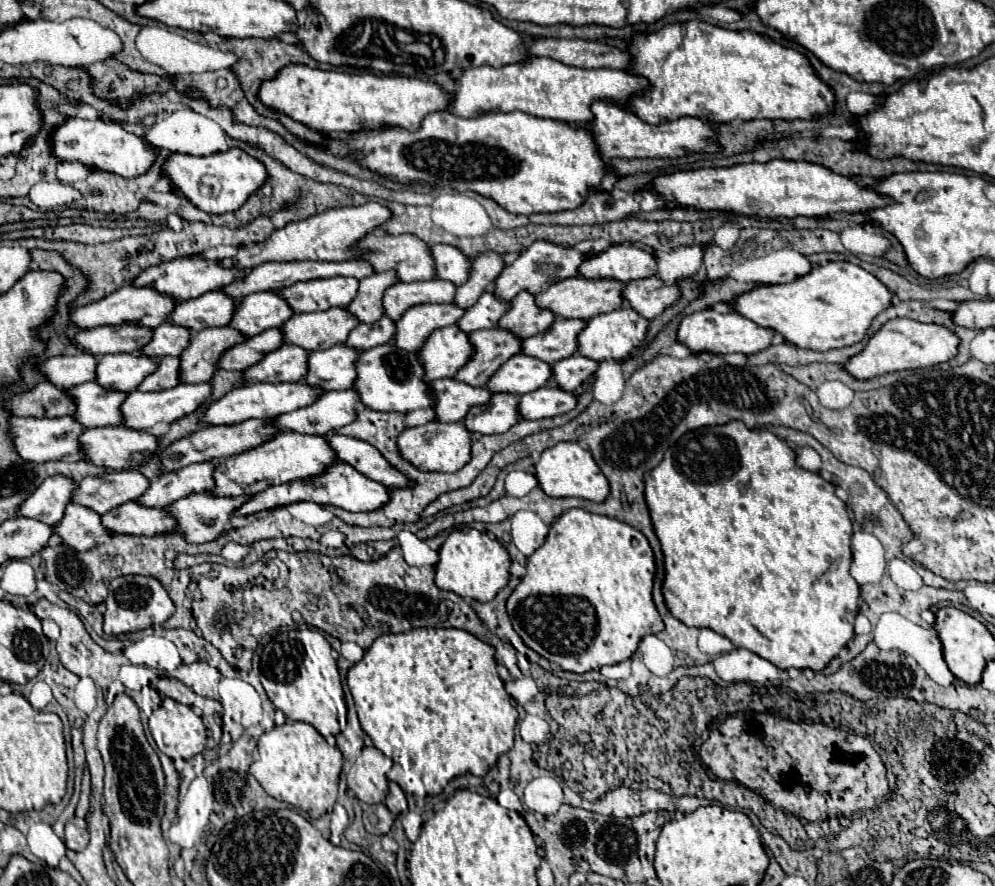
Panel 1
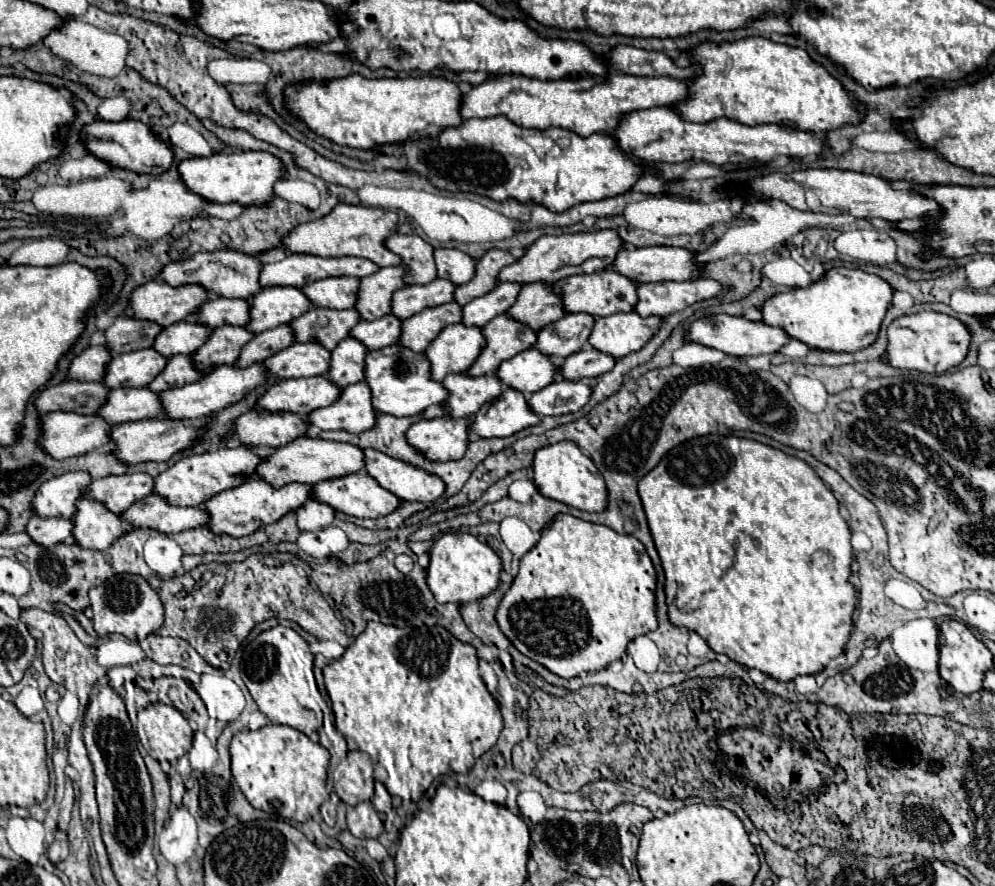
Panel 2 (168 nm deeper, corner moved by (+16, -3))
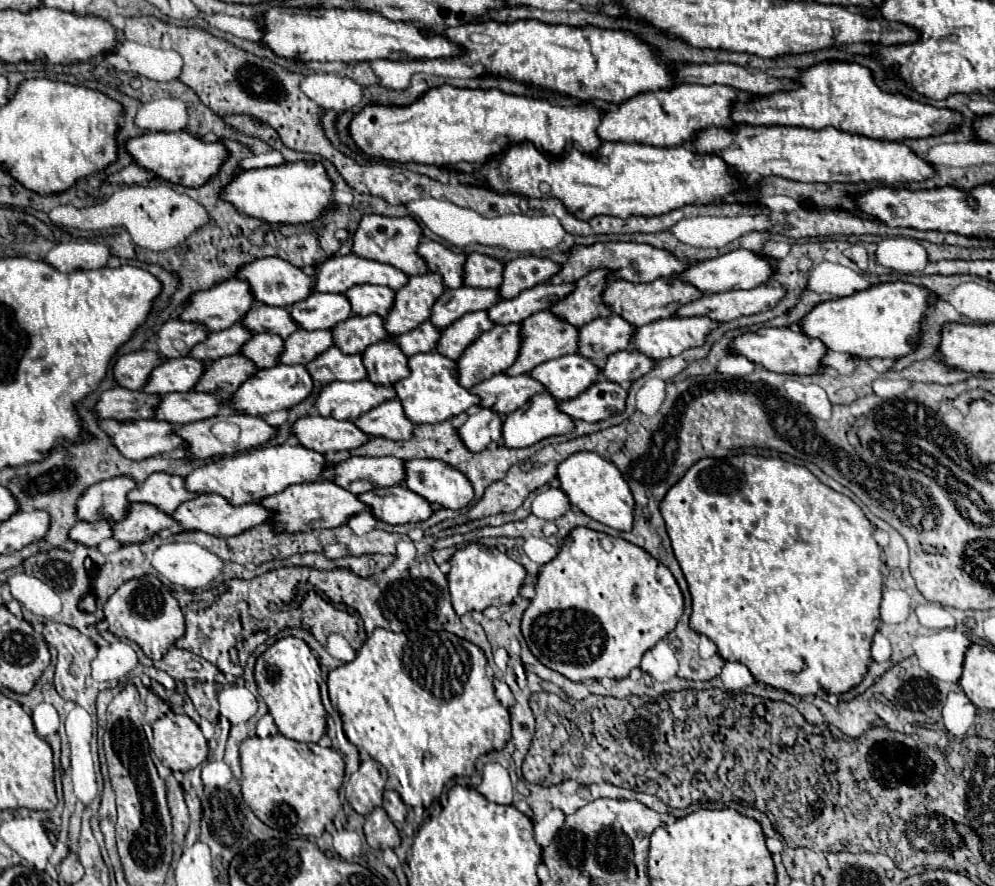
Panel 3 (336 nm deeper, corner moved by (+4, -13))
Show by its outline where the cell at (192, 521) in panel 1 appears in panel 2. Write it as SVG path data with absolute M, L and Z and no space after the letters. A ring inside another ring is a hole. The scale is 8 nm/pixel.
M260 479L244 481L236 489L228 489L228 493L220 493L220 497L212 497L212 501L204 501L204 509L208 509L208 529L216 535L230 535L230 537L244 537L254 533L258 527L278 521L284 513L298 509L304 501L310 499L310 485L304 483L290 483L284 487L272 487Z

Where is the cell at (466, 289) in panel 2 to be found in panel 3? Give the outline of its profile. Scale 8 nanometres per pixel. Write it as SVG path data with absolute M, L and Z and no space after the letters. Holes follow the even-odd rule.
M518 257L504 265L504 283L500 293L504 299L514 299L520 291L536 287L538 283L546 283L560 271L560 263L554 263L548 257Z

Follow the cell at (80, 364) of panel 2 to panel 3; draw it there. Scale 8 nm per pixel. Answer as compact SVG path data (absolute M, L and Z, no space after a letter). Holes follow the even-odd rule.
M156 351L130 353L116 361L114 377L120 387L142 389L144 383L148 383L148 375L152 375L152 367L158 367L164 361L166 361L166 357L162 357Z

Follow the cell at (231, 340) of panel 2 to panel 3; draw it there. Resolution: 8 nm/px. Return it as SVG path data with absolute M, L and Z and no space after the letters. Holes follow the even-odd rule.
M254 333L254 337L242 347L242 353L260 369L274 367L284 351L284 339L274 333Z

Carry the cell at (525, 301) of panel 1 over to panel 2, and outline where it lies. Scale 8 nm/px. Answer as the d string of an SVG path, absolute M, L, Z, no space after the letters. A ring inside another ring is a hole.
M544 283L522 285L514 305L508 309L516 321L524 321L524 325L532 325L532 329L542 329L564 317L562 301L552 287Z

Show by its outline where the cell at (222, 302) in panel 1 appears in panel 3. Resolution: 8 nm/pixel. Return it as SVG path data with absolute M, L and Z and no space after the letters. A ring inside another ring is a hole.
M256 303L246 313L246 317L242 319L242 325L248 327L250 331L254 331L254 333L268 331L268 333L276 333L284 339L288 335L292 335L296 329L300 329L286 307L270 307L270 305L264 305L264 303Z

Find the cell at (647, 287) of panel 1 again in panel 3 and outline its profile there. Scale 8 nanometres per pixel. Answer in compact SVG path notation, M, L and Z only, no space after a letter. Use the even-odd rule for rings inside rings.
M760 285L748 291L724 291L708 293L698 301L692 301L678 309L678 317L706 315L716 321L732 321L742 315L754 315L770 311L786 295L784 287Z

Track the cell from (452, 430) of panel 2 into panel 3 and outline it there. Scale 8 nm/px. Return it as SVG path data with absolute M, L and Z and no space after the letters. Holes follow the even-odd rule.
M482 407L478 413L470 415L470 419L458 429L458 435L470 451L478 453L486 449L488 443L500 441L500 427L502 427L500 413Z

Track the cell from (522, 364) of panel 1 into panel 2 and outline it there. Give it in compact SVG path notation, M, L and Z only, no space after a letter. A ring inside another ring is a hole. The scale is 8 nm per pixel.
M526 349L524 353L502 361L500 369L496 371L496 377L500 377L506 387L512 387L526 397L550 385L554 381L554 375L556 365L552 365L552 361L536 349Z

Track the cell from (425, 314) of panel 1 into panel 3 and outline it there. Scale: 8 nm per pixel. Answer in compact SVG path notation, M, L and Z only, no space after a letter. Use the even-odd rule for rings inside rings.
M474 311L460 317L454 325L442 331L442 337L436 345L436 351L450 357L460 359L466 347L470 347L482 333L490 331L494 323L488 319L488 311Z

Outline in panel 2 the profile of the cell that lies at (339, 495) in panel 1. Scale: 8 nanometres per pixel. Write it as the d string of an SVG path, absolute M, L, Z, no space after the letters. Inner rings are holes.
M366 471L316 485L316 501L354 517L384 517L392 513L400 499L382 489Z

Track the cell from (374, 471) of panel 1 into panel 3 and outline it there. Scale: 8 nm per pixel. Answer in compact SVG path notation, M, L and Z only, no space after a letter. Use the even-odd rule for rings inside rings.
M412 459L406 463L406 485L434 505L464 509L472 499L472 483L462 471L438 459Z

